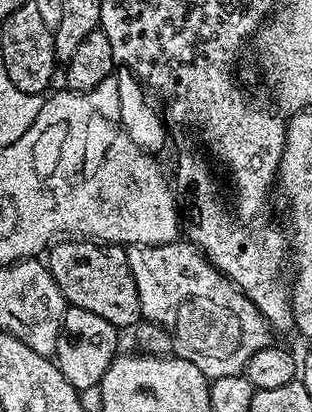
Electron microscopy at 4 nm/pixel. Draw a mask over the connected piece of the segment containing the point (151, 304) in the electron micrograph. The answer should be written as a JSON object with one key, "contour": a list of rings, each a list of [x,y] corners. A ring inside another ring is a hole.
{"contour":[[[174,240],[163,244],[162,246],[129,246],[125,251],[127,256],[127,264],[131,264],[131,276],[135,276],[135,288],[139,288],[139,304],[141,305],[141,317],[146,322],[157,322],[163,329],[168,330],[171,340],[173,341],[173,354],[178,358],[187,360],[191,364],[195,364],[195,368],[199,368],[199,372],[203,372],[206,378],[212,380],[214,378],[222,378],[223,376],[238,376],[244,371],[247,360],[251,360],[251,356],[255,356],[255,352],[259,352],[263,348],[271,345],[271,327],[267,319],[265,319],[255,308],[255,304],[244,294],[238,290],[224,274],[212,266],[208,258],[188,240]]]}

